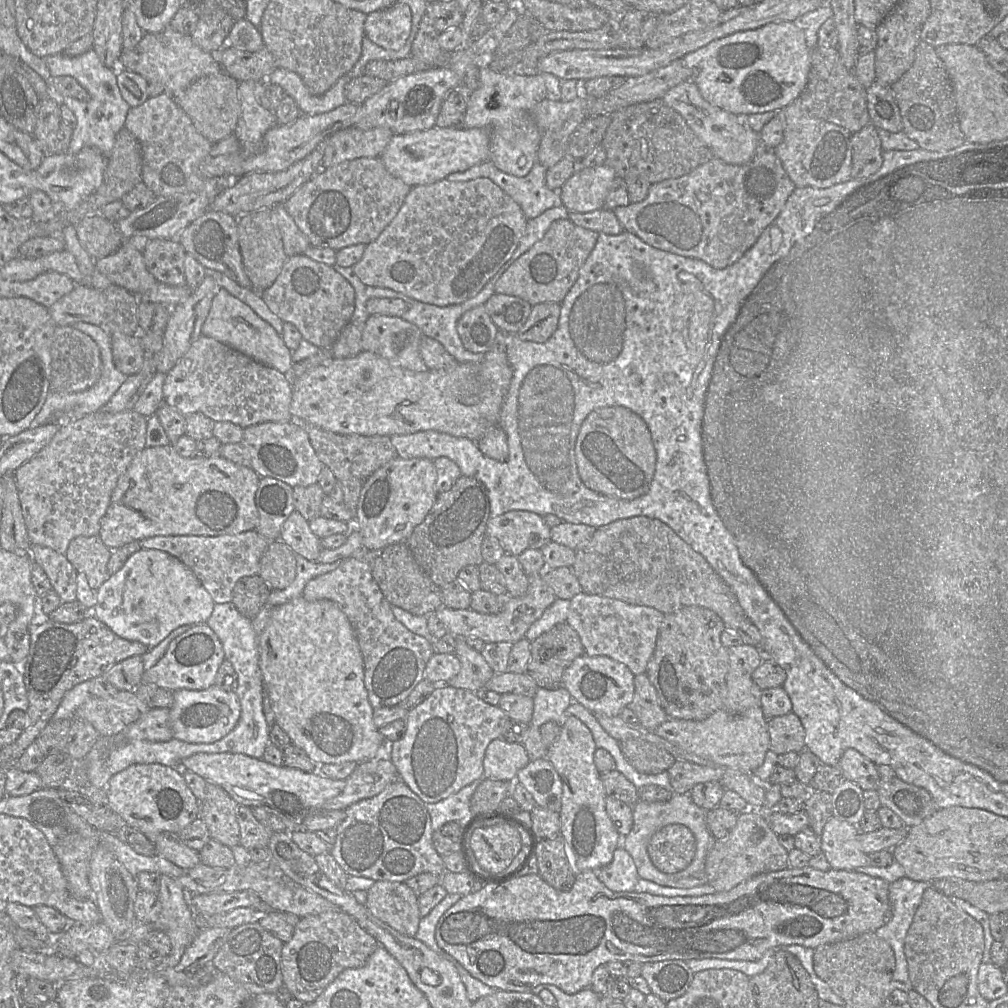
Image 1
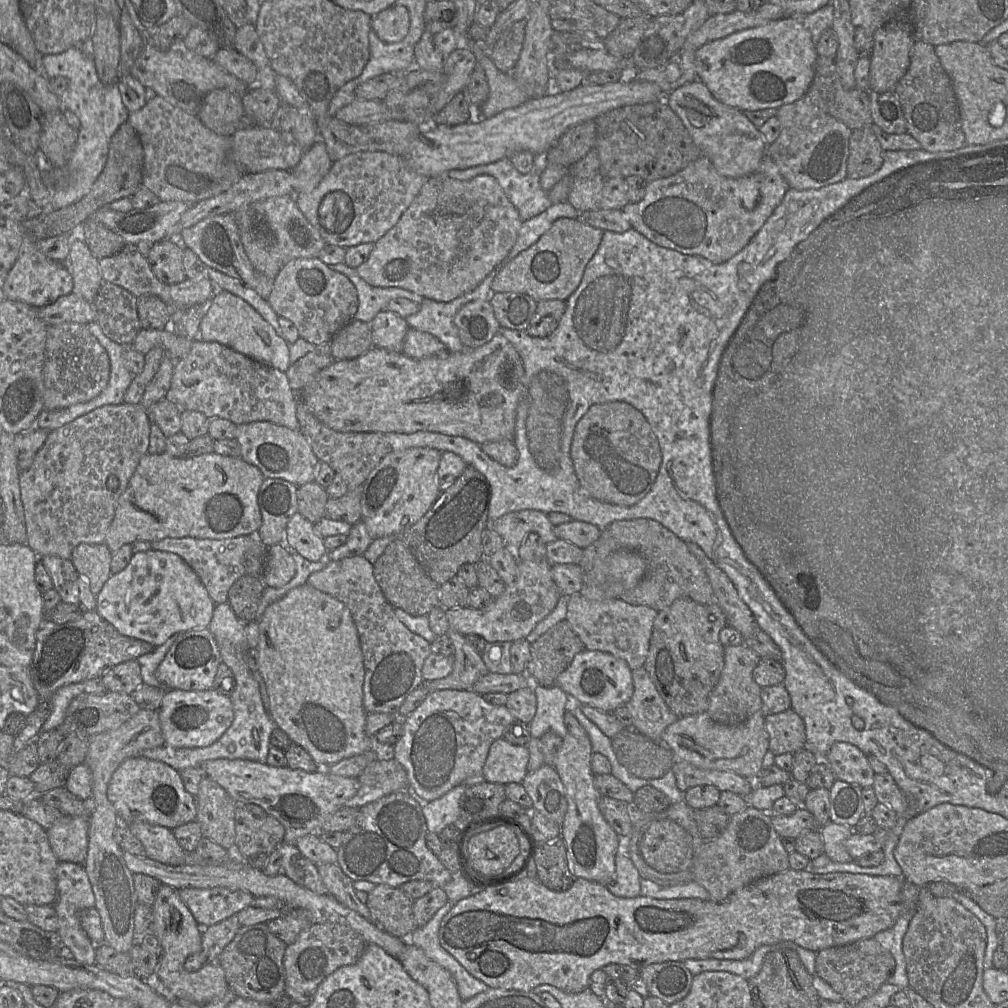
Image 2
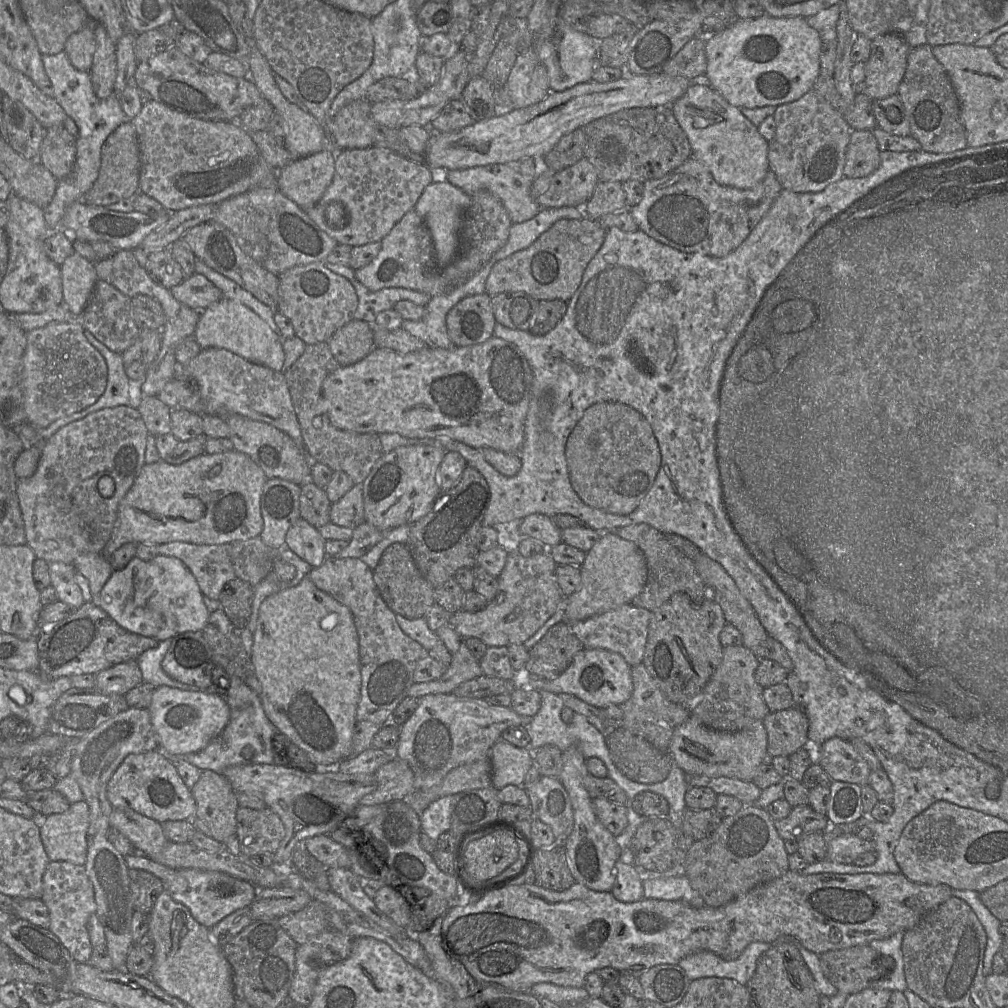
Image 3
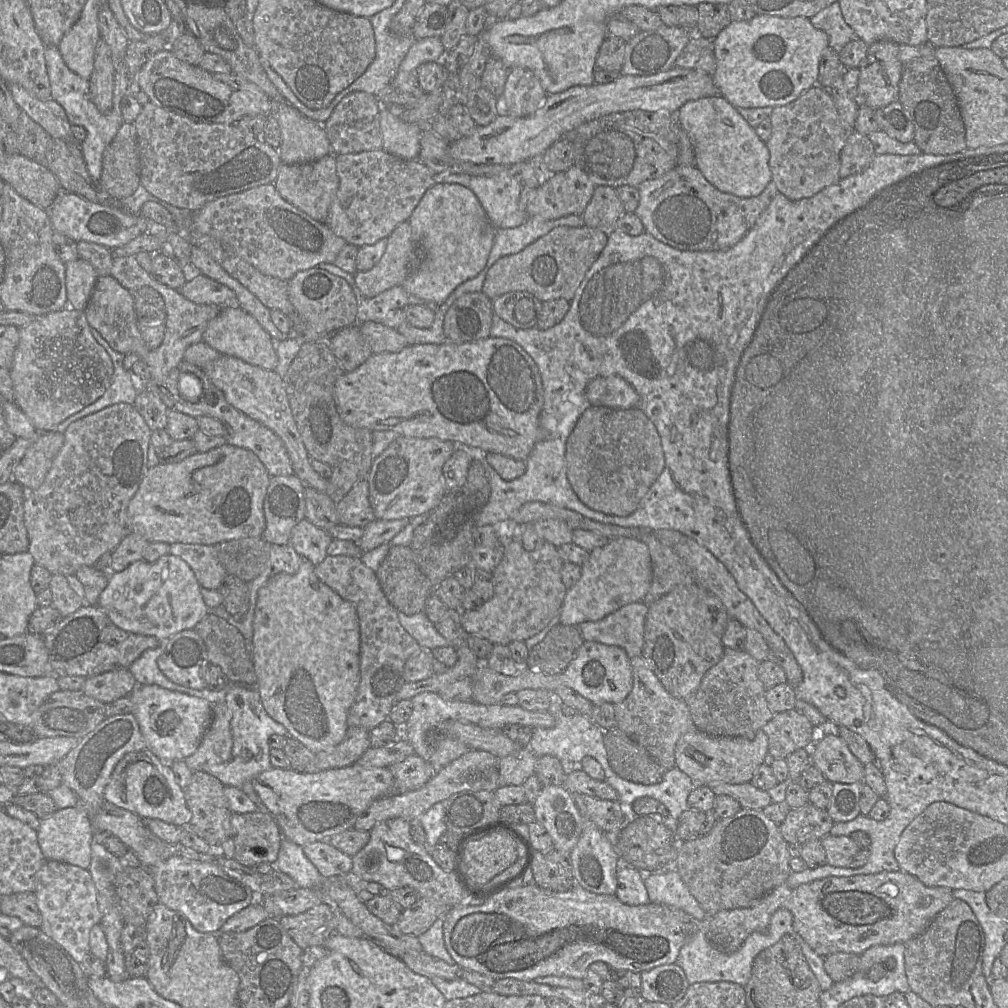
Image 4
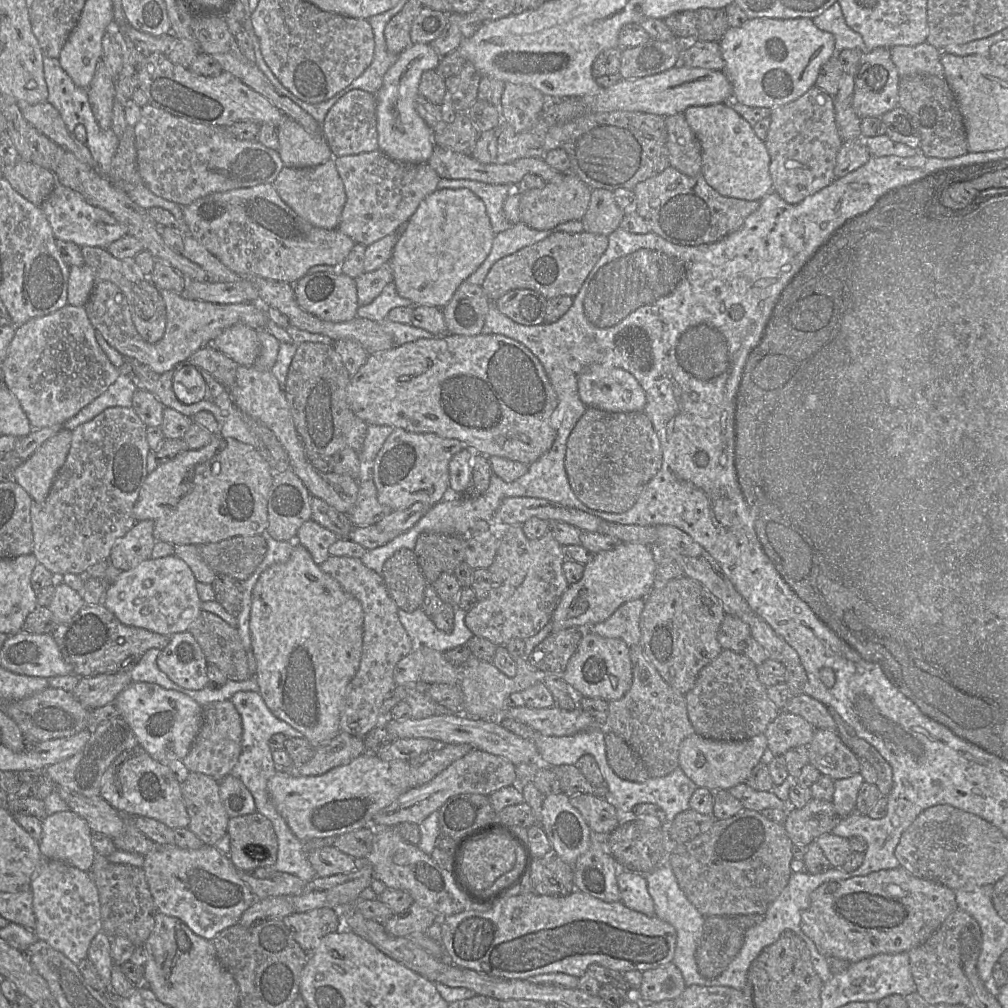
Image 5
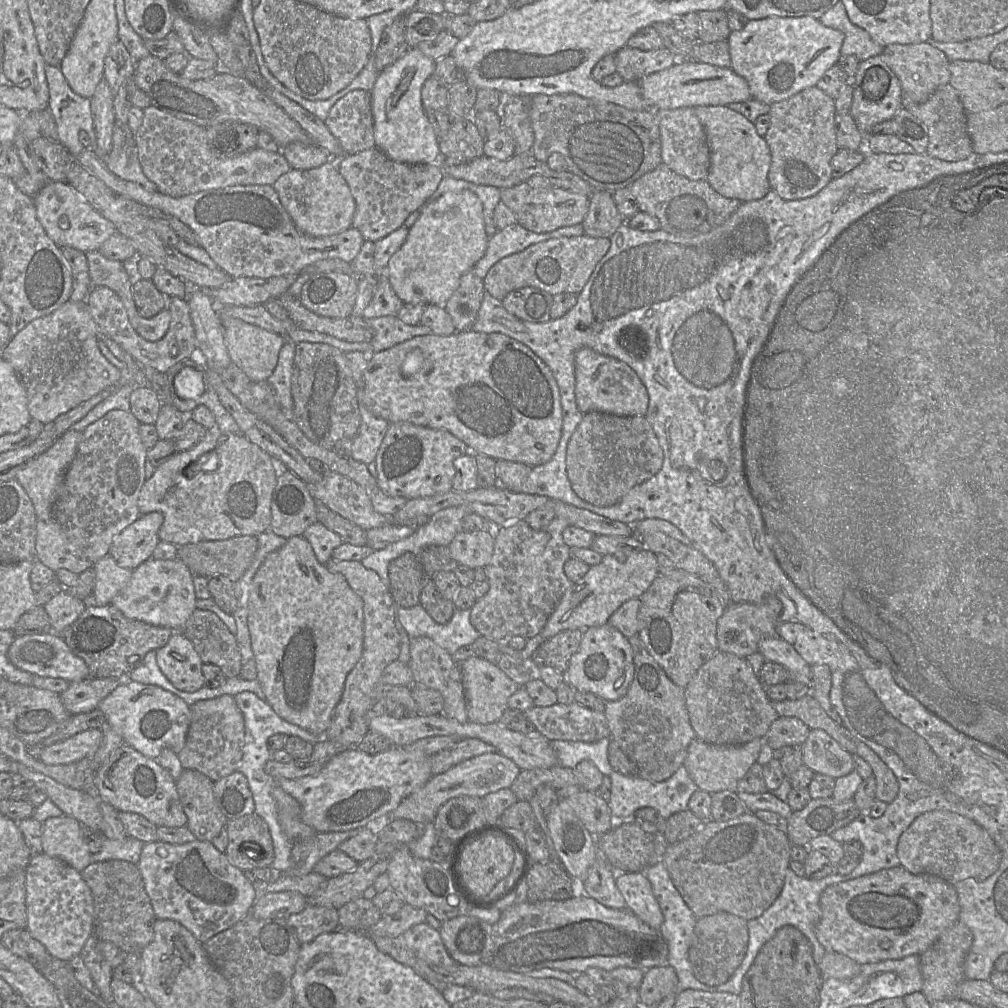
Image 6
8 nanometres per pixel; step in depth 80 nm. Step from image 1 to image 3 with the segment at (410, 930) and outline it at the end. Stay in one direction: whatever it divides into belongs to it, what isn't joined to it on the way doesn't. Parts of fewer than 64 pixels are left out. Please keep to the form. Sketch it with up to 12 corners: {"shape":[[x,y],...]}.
{"shape":[[380,887],[371,898],[396,925],[406,928],[411,905],[397,888]]}

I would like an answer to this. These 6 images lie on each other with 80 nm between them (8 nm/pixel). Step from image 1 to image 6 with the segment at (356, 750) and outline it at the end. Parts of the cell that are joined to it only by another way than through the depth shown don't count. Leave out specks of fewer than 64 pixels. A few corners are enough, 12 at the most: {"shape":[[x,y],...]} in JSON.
{"shape":[[303,536],[265,557],[248,629],[265,701],[319,737],[363,600]]}

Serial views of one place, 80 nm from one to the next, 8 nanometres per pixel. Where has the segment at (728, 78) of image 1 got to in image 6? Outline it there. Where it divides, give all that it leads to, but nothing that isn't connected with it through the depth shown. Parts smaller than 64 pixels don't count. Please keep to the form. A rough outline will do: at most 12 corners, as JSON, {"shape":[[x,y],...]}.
{"shape":[[811,16],[731,31],[731,68],[768,105],[815,86],[844,34]]}

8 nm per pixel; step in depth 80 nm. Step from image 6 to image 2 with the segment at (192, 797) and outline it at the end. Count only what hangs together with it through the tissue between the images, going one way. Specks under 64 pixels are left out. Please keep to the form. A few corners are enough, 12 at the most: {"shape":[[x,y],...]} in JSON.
{"shape":[[204,774],[195,799],[203,837],[235,843],[237,804]]}

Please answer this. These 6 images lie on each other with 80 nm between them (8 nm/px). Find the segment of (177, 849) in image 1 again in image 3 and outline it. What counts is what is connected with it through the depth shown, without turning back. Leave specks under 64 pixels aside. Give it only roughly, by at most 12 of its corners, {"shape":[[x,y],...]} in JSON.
{"shape":[[132,809],[109,823],[149,858],[168,841],[161,823]]}

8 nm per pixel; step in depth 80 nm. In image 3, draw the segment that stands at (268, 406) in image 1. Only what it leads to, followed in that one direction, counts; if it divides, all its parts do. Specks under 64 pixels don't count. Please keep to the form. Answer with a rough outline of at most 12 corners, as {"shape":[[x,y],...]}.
{"shape":[[202,348],[193,377],[208,415],[268,423],[304,449],[285,375]]}

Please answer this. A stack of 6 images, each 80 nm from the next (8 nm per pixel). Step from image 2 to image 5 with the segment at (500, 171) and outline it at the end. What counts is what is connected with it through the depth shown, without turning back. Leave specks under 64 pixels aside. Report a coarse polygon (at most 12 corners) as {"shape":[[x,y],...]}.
{"shape":[[441,178],[438,189],[471,190],[483,201],[495,235],[514,225],[503,206],[520,185]]}

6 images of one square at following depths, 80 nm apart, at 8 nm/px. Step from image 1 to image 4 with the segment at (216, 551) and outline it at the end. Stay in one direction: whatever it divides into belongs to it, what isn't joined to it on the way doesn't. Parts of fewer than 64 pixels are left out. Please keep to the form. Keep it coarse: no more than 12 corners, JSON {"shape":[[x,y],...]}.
{"shape":[[170,544],[200,586],[217,590],[227,575],[215,545]]}

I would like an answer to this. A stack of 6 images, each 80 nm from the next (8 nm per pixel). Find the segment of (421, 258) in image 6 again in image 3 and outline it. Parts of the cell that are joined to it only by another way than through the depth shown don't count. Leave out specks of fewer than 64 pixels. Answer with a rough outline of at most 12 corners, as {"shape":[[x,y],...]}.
{"shape":[[448,181],[428,185],[414,210],[428,227],[435,264],[462,256],[472,198]]}

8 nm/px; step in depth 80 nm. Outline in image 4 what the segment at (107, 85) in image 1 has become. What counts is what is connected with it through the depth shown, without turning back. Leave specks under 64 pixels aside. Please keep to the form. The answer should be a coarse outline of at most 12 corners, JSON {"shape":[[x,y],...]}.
{"shape":[[46,47],[51,99],[70,125],[86,129],[80,143],[97,182],[103,152],[123,117],[102,113],[88,80],[72,72],[58,47]]}

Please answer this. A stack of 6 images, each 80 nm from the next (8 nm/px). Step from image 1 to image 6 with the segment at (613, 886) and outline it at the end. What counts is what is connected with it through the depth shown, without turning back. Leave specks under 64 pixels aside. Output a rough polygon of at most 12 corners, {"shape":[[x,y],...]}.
{"shape":[[617,873],[627,908],[659,930],[664,917],[645,873]]}

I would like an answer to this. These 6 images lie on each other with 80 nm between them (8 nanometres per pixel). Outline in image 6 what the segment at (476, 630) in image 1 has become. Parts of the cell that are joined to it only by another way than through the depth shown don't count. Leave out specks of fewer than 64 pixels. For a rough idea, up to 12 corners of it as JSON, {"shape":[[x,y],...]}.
{"shape":[[567,520],[494,531],[481,636],[540,634],[573,584]]}

